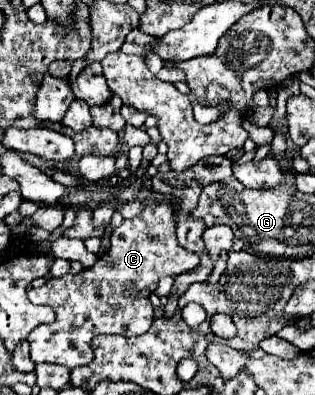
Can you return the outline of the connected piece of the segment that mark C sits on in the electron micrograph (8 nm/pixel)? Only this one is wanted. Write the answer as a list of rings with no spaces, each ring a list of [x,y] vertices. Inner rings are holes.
[[[160,203],[160,205],[146,205],[144,211],[134,217],[126,219],[110,237],[110,247],[108,251],[92,265],[92,269],[84,269],[78,275],[62,275],[58,279],[48,279],[44,285],[32,287],[28,291],[28,299],[34,305],[46,305],[54,309],[56,321],[50,325],[38,325],[30,335],[30,357],[34,363],[58,363],[66,365],[70,369],[86,365],[94,359],[92,351],[92,339],[98,335],[106,333],[116,333],[116,335],[142,335],[150,329],[152,319],[154,319],[154,307],[148,301],[148,295],[156,289],[160,277],[170,275],[176,277],[184,271],[192,271],[194,267],[200,265],[200,255],[186,251],[180,247],[176,239],[176,221],[174,221],[174,207],[170,203]]]

